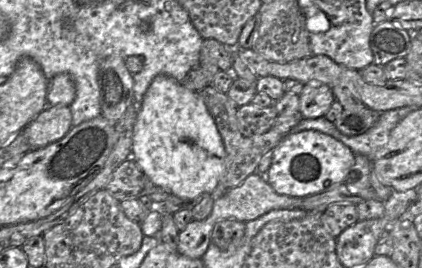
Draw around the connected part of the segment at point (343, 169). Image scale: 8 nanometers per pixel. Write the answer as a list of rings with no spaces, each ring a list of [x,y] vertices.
[[[304,130],[301,132],[297,133],[289,133],[286,136],[283,137],[283,139],[280,141],[280,143],[274,148],[273,150],[273,157],[272,157],[272,163],[267,171],[266,174],[260,174],[260,175],[265,175],[265,181],[267,181],[270,186],[278,193],[278,194],[284,194],[288,196],[294,196],[294,197],[305,197],[309,195],[314,195],[318,194],[321,192],[324,192],[326,190],[332,189],[336,187],[336,185],[342,184],[345,182],[345,179],[350,172],[352,166],[354,165],[355,162],[355,153],[352,152],[352,150],[340,142],[339,140],[333,138],[330,135],[324,134],[322,132],[316,131],[316,130]]]

